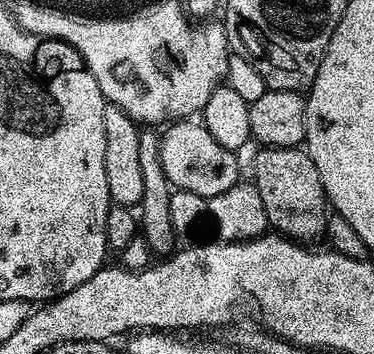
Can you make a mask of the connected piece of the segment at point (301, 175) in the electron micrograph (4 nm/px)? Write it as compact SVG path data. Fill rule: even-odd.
M262 147L260 151L253 164L251 180L259 190L259 198L263 198L269 228L291 240L313 242L317 235L324 233L327 223L327 201L315 162L311 162L309 153L300 147Z

